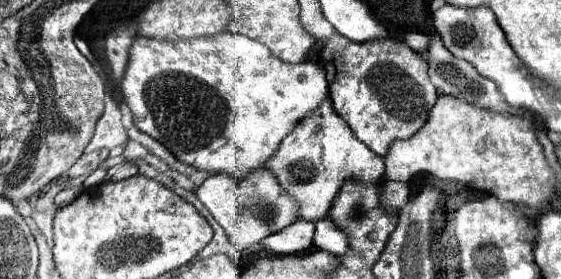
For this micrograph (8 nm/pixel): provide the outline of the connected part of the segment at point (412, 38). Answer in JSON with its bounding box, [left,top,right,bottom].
[404,33,430,53]

